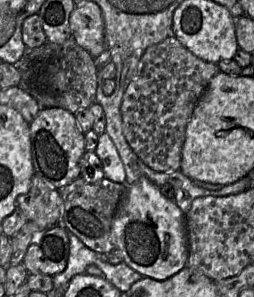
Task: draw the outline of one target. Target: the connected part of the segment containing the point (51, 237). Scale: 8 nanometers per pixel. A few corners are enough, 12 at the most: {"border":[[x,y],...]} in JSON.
{"border":[[68,231],[34,235],[21,264],[29,274],[64,271]]}

